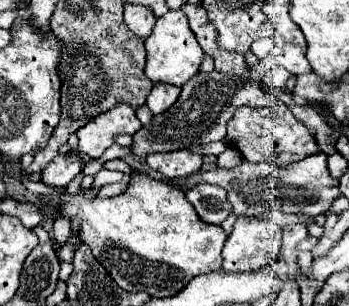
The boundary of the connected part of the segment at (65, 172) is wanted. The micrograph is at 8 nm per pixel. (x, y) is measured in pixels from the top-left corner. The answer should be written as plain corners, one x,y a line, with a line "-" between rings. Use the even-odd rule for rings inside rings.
73,153
69,155
57,155
43,171
41,171
41,181
45,185
53,187
67,187
71,179
83,169
83,161
75,157

